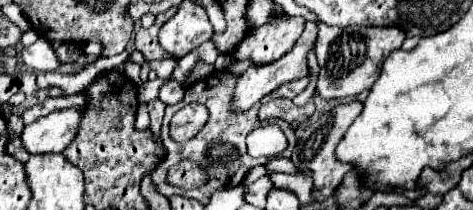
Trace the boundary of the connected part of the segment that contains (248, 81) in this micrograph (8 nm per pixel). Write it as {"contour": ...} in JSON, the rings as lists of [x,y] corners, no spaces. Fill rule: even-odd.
{"contour":[[[306,22],[304,24],[304,32],[300,34],[300,38],[296,40],[294,48],[284,54],[284,58],[272,62],[272,64],[264,64],[264,68],[248,68],[236,82],[234,86],[234,94],[232,94],[232,104],[230,104],[230,112],[246,112],[250,110],[256,102],[260,102],[264,96],[268,96],[270,92],[274,92],[278,86],[290,82],[290,80],[298,80],[298,78],[306,78],[308,76],[308,64],[306,64],[306,54],[308,50],[314,48],[314,40],[316,40],[316,24]]]}

